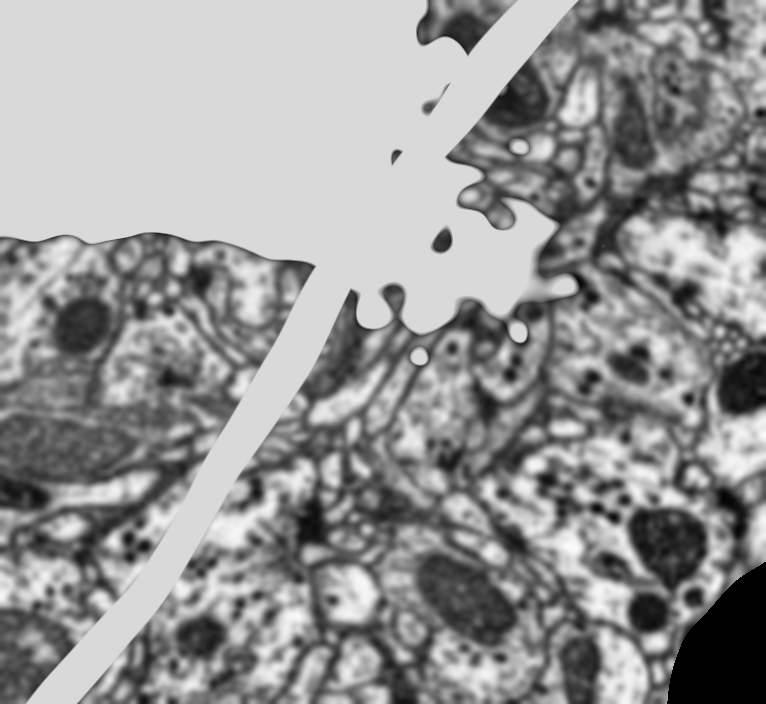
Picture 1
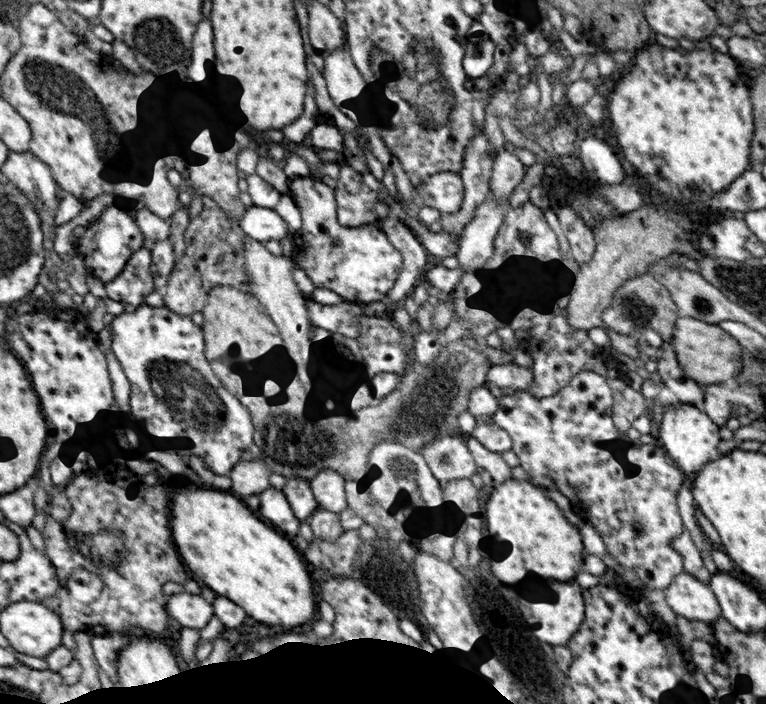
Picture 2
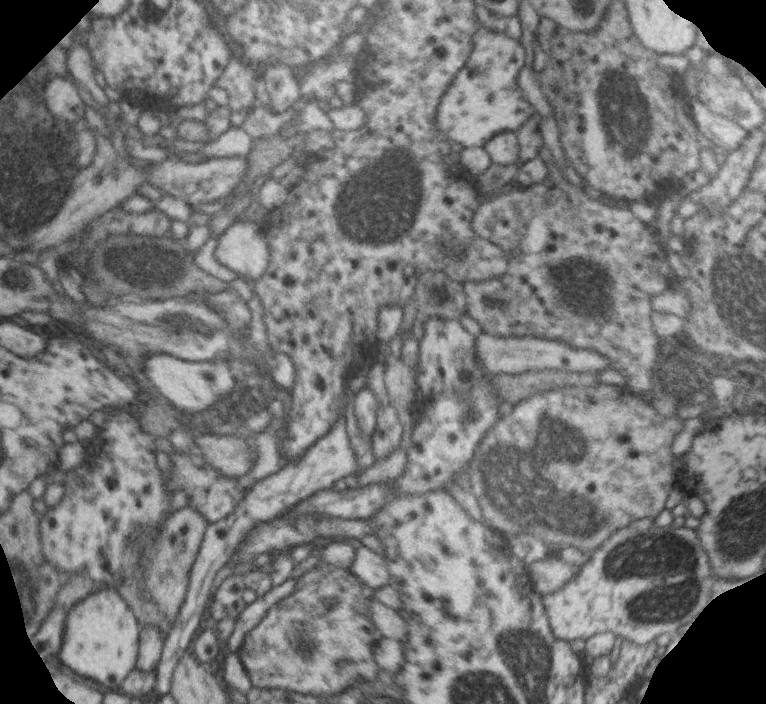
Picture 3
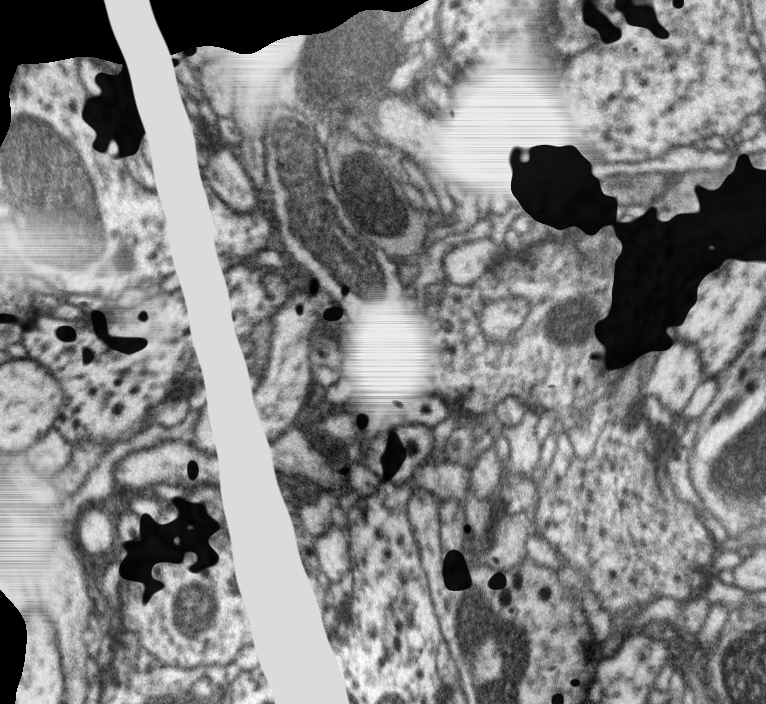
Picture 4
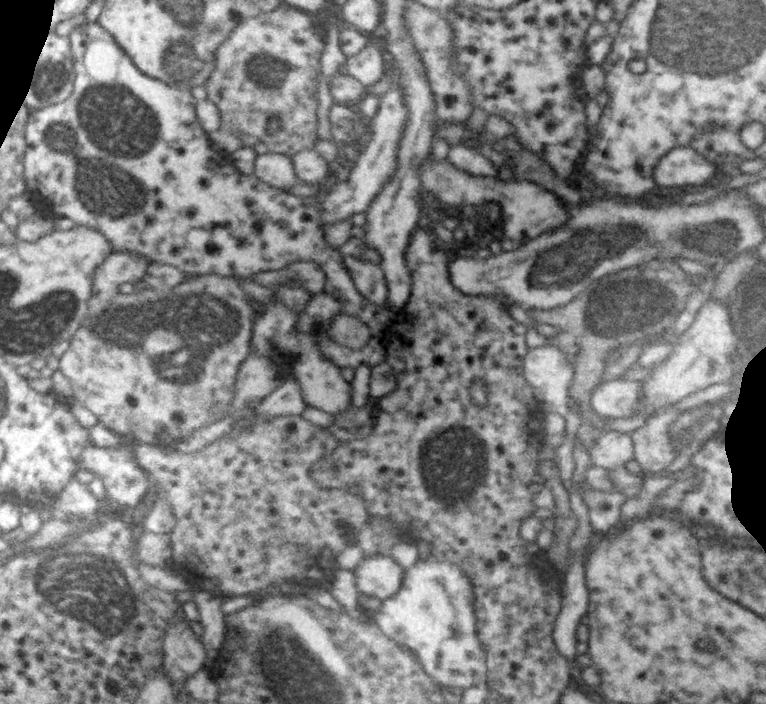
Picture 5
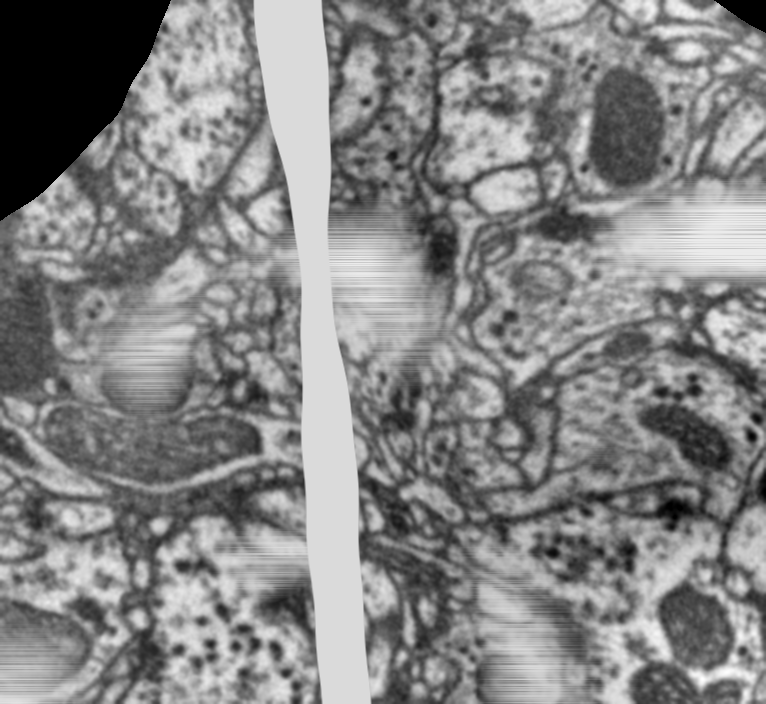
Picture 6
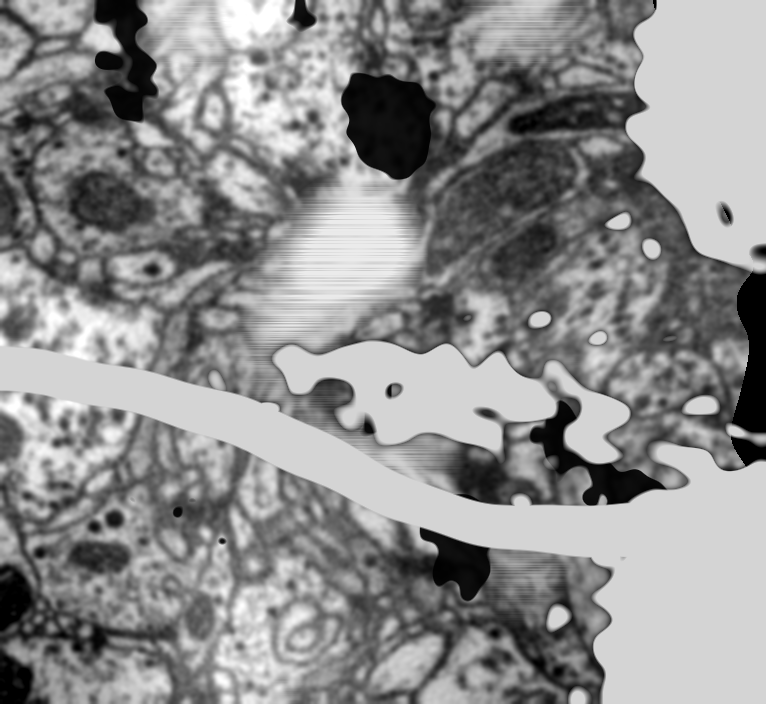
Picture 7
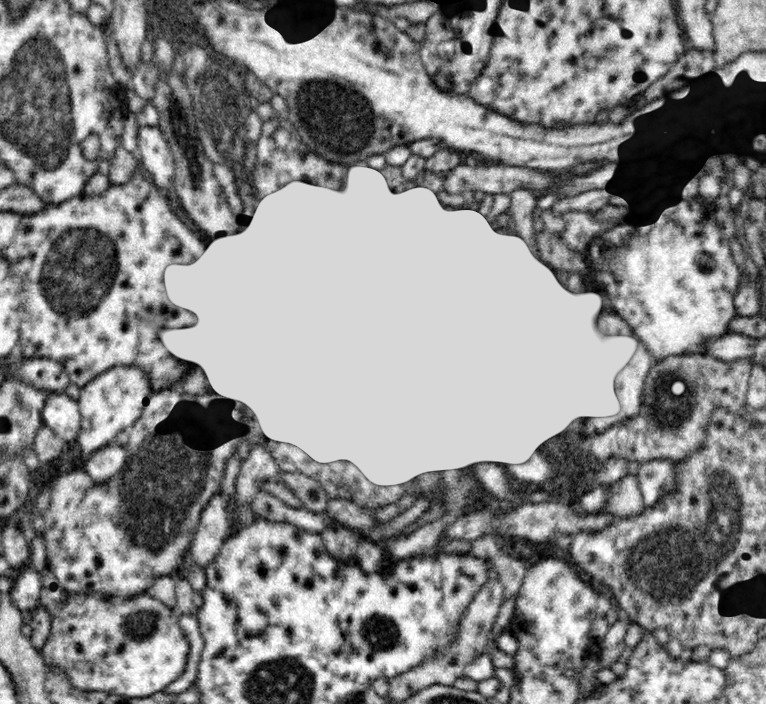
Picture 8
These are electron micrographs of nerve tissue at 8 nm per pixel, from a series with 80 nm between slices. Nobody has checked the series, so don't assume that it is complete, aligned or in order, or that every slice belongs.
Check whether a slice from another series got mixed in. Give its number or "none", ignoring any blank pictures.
2

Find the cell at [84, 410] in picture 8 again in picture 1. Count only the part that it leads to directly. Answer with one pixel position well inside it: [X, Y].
[348, 594]

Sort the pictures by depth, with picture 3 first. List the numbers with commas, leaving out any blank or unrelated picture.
3, 5, 4, 6, 7, 1, 8

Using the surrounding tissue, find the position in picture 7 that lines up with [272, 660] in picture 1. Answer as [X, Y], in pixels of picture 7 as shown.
[253, 88]

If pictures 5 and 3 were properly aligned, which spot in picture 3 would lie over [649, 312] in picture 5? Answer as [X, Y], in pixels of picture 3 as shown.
[125, 250]

